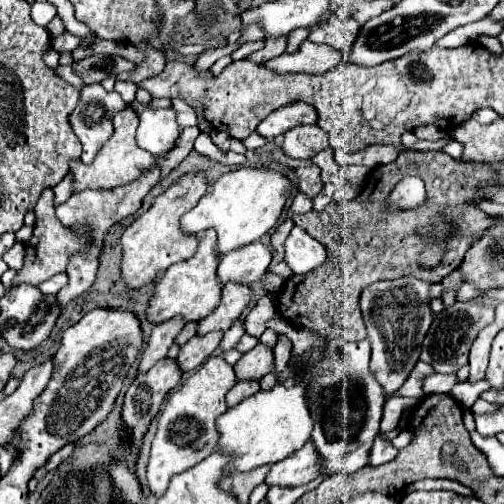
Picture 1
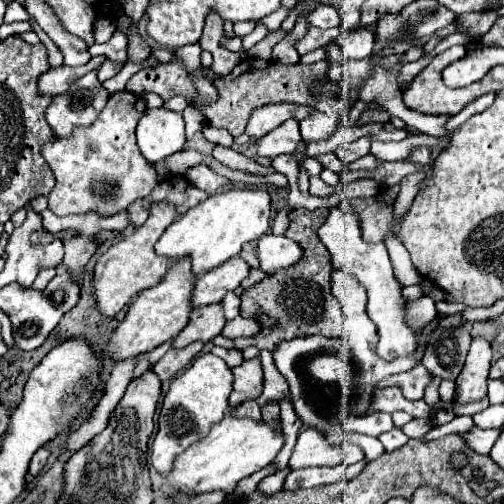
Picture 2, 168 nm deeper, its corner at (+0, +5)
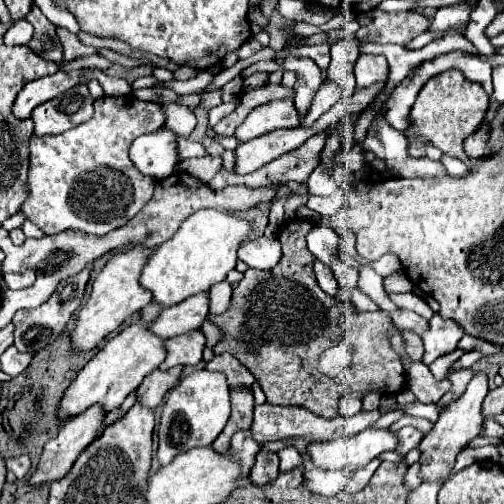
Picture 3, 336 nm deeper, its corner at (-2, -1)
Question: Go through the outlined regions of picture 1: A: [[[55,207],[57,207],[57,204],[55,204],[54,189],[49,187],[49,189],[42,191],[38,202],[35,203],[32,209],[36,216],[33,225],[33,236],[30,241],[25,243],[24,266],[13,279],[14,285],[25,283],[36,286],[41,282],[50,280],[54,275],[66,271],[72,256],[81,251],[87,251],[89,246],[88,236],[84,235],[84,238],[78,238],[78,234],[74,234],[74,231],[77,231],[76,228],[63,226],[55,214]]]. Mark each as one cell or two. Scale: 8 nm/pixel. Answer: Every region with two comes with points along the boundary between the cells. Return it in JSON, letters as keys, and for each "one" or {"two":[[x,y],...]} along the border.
{"A":"one"}

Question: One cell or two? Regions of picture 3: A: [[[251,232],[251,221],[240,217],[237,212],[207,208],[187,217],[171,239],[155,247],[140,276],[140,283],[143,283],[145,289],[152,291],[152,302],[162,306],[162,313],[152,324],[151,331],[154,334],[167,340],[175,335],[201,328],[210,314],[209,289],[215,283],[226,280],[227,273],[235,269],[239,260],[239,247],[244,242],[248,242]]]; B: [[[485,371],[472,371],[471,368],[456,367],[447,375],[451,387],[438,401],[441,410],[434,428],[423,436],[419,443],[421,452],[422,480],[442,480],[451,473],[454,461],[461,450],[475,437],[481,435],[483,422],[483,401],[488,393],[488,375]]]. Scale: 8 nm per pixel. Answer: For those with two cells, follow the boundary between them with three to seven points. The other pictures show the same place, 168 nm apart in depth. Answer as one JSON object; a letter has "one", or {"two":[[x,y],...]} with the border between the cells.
{"A":{"two":[[208,291],[204,290],[192,294],[180,302],[162,308]]},"B":{"two":[[474,373],[462,394],[458,398],[451,400],[442,410]]}}

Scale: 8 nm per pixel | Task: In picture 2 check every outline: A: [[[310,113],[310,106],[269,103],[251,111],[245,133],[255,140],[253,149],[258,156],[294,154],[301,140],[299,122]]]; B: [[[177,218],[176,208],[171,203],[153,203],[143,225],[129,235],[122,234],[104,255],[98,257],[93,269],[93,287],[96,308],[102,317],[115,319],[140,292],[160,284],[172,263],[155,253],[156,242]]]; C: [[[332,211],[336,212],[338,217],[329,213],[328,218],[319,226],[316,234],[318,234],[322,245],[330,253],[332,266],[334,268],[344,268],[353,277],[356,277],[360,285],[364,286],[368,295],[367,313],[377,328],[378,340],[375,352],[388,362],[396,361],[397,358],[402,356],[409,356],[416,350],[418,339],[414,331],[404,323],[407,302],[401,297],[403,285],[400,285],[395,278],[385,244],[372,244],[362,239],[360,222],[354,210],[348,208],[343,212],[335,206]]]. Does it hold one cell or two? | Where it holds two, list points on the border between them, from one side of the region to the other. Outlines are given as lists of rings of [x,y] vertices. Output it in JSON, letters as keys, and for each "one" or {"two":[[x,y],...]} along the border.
{"A":{"two":[[299,121],[295,118],[286,119],[255,140]]},"B":"one","C":"one"}

